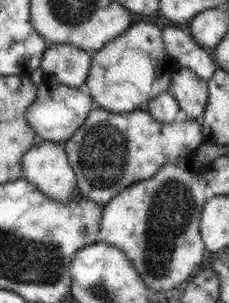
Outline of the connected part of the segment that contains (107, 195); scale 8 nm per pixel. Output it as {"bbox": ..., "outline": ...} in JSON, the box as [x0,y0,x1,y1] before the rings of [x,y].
{"bbox":[63,106,204,207],"outline":[[[94,106],[76,133],[63,144],[66,155],[68,155],[68,163],[76,174],[79,193],[103,207],[132,183],[136,183],[140,179],[154,177],[162,165],[186,161],[186,157],[191,159],[191,156],[203,142],[204,134],[199,120],[182,122],[174,120],[170,123],[162,123],[154,119],[145,109],[137,108],[136,111],[114,113]]]}

